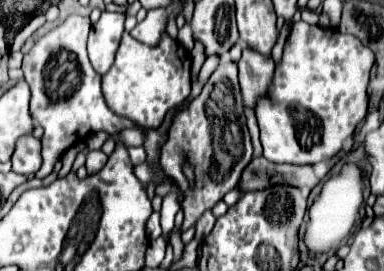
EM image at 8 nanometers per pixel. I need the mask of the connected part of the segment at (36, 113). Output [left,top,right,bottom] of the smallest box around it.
[23,16,137,179]

